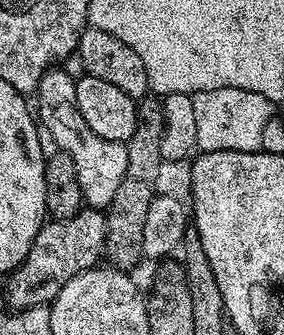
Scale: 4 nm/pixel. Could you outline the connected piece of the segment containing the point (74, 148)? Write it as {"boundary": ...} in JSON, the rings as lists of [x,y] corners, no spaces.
{"boundary":[[[50,68],[49,72],[43,75],[37,88],[41,102],[35,105],[35,109],[39,114],[40,124],[49,128],[49,133],[57,144],[54,146],[75,159],[75,171],[79,171],[79,191],[83,191],[85,205],[104,211],[108,209],[111,199],[115,199],[119,183],[123,183],[123,175],[127,172],[127,151],[122,142],[103,139],[95,135],[91,127],[87,127],[79,111],[79,103],[75,99],[76,90],[76,80],[68,77],[64,68]]]}

